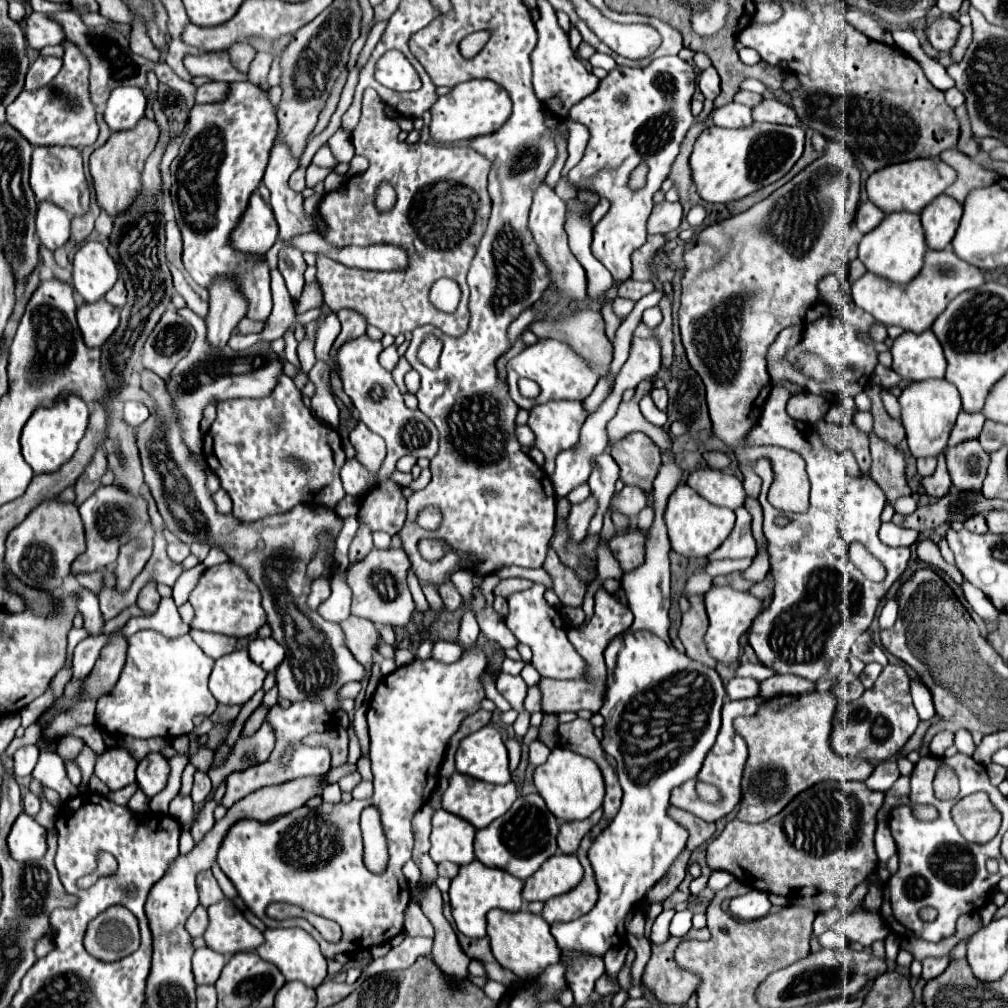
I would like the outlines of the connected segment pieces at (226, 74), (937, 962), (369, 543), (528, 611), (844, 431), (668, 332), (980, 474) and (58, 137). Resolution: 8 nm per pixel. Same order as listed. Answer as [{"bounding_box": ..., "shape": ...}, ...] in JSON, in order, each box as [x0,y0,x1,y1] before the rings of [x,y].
[{"bounding_box":[185,52,247,82],"shape":[[[203,52],[199,56],[185,56],[185,68],[191,76],[209,76],[219,82],[241,82],[247,80],[247,74],[239,72],[227,52]]]},{"bounding_box":[923,958,949,980],"shape":[[[927,958],[927,960],[923,960],[923,978],[925,980],[931,980],[931,978],[935,978],[935,976],[939,976],[945,968],[947,968],[947,964],[949,964],[949,958]]]},{"bounding_box":[349,524,373,564],"shape":[[[361,524],[355,540],[351,542],[349,548],[349,564],[359,562],[361,558],[365,558],[369,554],[369,550],[373,550],[373,538],[371,538],[371,530],[365,528],[365,524]]]},{"bounding_box":[507,584,585,680],"shape":[[[535,584],[529,590],[517,592],[509,596],[509,616],[507,616],[507,628],[519,638],[519,642],[531,646],[533,660],[531,664],[543,678],[555,678],[555,680],[569,680],[575,676],[585,674],[583,658],[575,652],[573,644],[567,638],[567,626],[563,618],[555,618],[555,610],[545,602],[543,584]]]},{"bounding_box":[819,424,871,472],"shape":[[[819,424],[819,434],[823,436],[823,442],[829,448],[835,450],[851,450],[857,458],[857,464],[863,472],[869,472],[871,468],[871,456],[869,456],[869,438],[865,432],[861,432],[855,424]]]},{"bounding_box":[653,296,673,370],"shape":[[[665,296],[663,298],[663,322],[657,326],[657,330],[653,330],[653,336],[659,340],[661,344],[661,356],[663,356],[663,368],[667,370],[673,362],[673,318],[671,318],[671,300]]]},{"bounding_box":[945,440,989,492],"shape":[[[967,440],[945,452],[951,482],[961,492],[979,492],[989,466],[989,454],[977,440]]]},{"bounding_box":[7,42,99,148],"shape":[[[63,42],[63,68],[51,82],[53,88],[37,88],[33,96],[19,96],[7,106],[7,122],[15,124],[33,146],[75,146],[85,148],[97,140],[99,128],[95,122],[95,106],[89,96],[89,64],[71,42]]]}]

